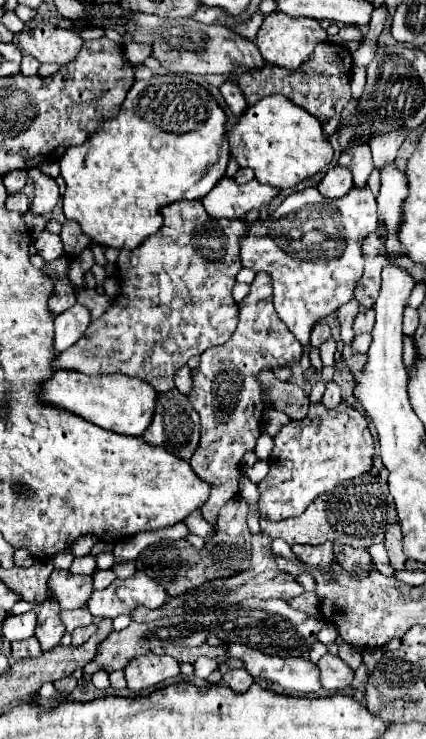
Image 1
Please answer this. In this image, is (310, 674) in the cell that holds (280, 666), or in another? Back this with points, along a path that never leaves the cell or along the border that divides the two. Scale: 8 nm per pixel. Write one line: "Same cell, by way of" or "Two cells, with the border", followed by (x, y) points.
Same cell, by way of (272, 674), (309, 676)

